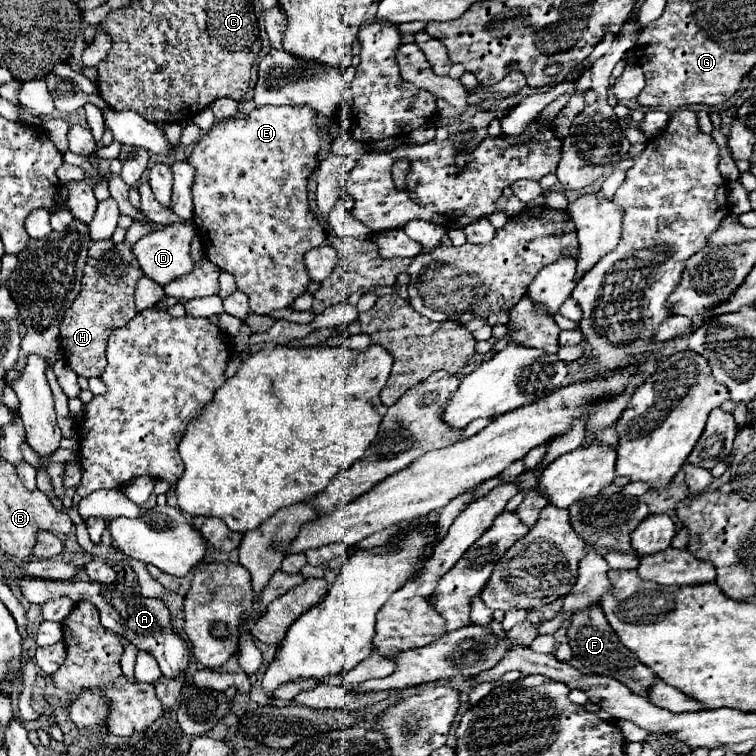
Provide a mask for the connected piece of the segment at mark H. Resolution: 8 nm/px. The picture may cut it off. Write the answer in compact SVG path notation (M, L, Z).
M111 238L91 242L81 280L81 292L77 294L73 306L61 320L61 348L67 366L77 376L91 378L103 374L107 366L107 340L115 328L125 326L135 316L133 294L141 278L143 270L139 268L139 262L135 260L131 246L127 246L125 242L115 244Z

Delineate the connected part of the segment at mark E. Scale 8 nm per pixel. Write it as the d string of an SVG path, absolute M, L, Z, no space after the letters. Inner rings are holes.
M263 106L247 118L215 124L187 160L197 170L193 222L205 256L235 276L237 290L247 294L249 308L257 314L289 308L311 284L303 256L325 240L307 200L307 180L317 168L319 144L315 110Z

